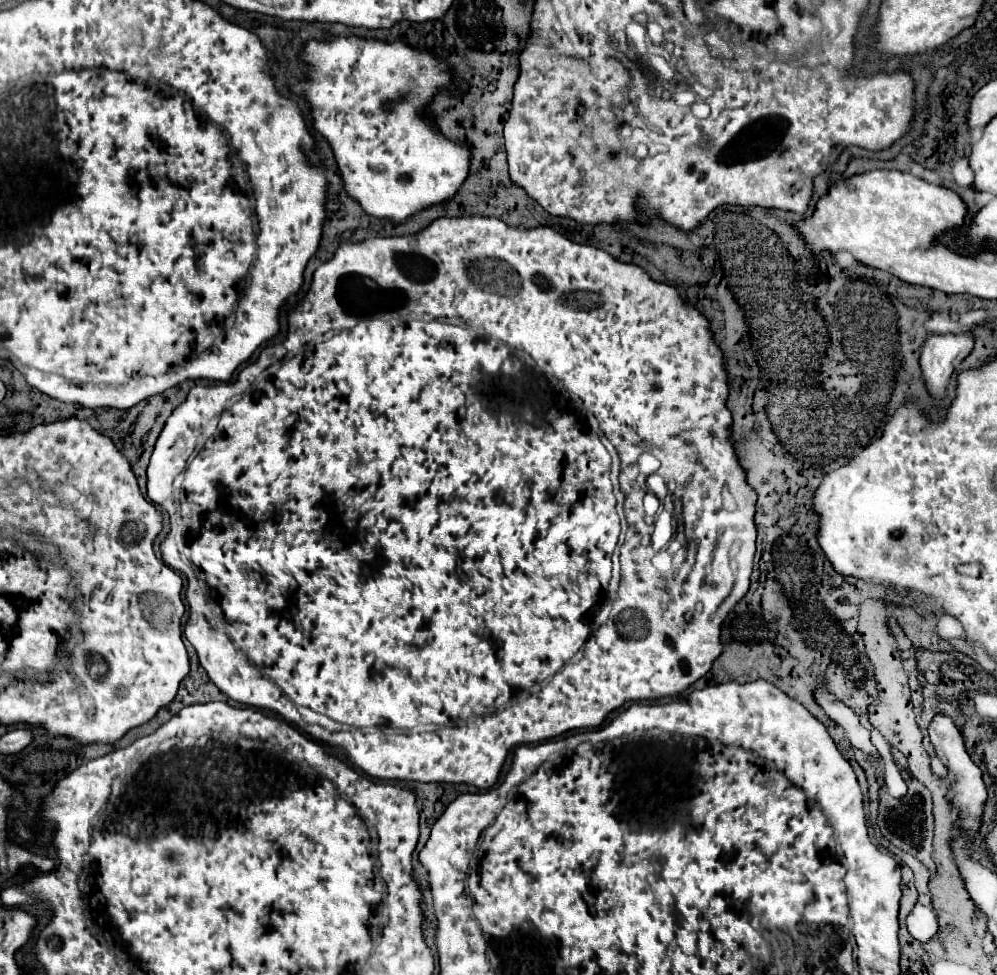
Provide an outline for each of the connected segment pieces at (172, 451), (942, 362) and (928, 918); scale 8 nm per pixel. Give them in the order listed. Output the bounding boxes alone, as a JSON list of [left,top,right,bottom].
[[147,386,225,520],[921,332,973,400],[907,902,937,942]]

